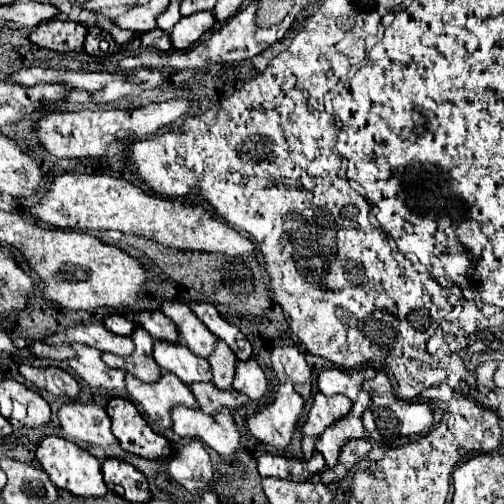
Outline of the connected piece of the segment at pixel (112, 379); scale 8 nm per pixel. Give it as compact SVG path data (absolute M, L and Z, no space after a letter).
M73 344L75 358L69 360L69 366L75 370L79 378L83 378L93 388L105 388L105 390L125 390L125 376L123 370L113 370L105 366L101 360L101 352L97 348L85 346L85 344Z

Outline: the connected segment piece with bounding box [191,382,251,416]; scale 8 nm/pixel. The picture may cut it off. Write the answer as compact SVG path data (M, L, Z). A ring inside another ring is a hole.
M213 382L193 384L191 392L195 394L195 398L197 398L199 406L201 406L201 412L205 412L209 416L215 416L217 412L221 412L221 408L229 408L233 412L233 410L239 410L241 406L245 406L245 404L251 402L241 392L235 392L235 390L225 392L225 390L215 388Z

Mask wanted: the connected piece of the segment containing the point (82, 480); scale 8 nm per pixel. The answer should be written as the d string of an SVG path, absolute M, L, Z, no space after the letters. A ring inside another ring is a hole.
M59 436L43 438L37 446L37 460L41 462L41 468L49 474L51 482L57 488L69 490L71 494L83 496L83 498L99 498L107 494L107 486L101 474L101 464L97 462L97 458L65 438L59 438Z

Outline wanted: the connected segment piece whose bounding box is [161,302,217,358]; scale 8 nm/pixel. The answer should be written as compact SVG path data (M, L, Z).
M165 302L161 310L165 316L169 316L175 322L183 344L193 354L201 358L209 358L213 354L213 348L217 346L217 338L199 322L199 318L193 314L193 310L187 304Z

